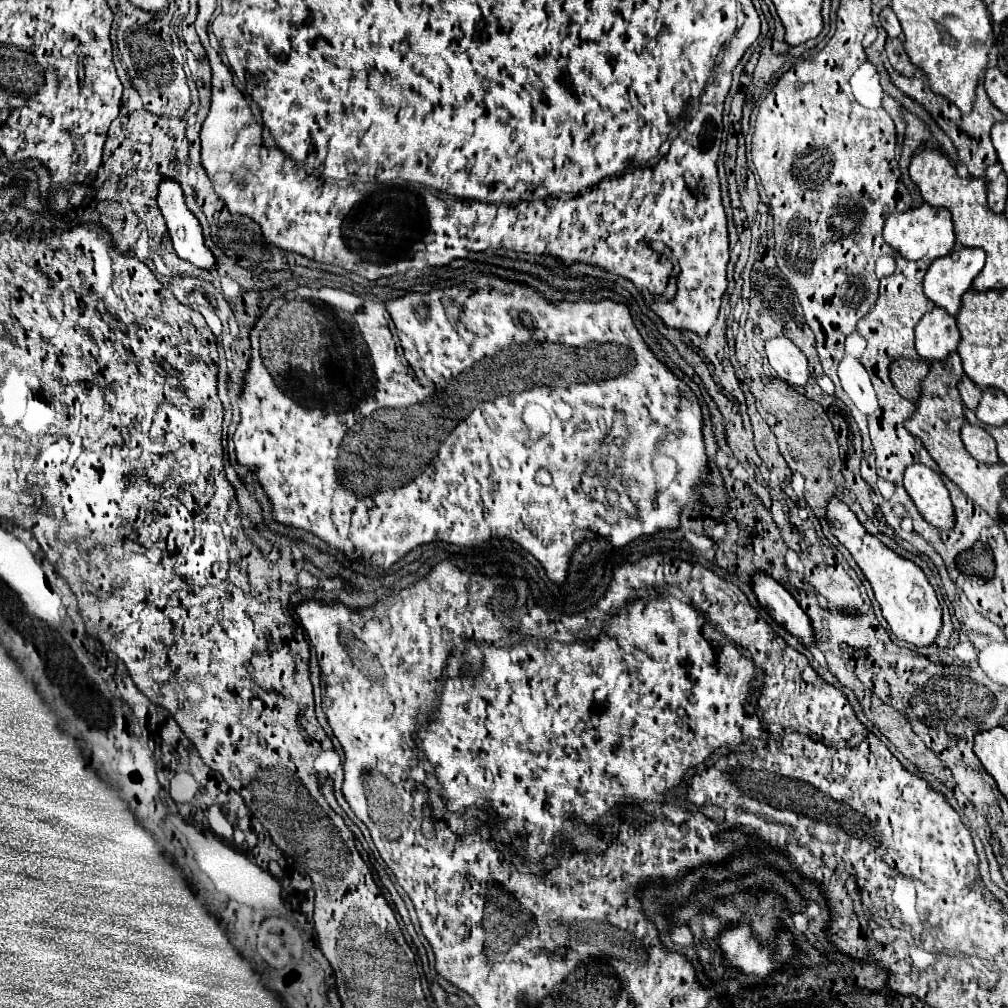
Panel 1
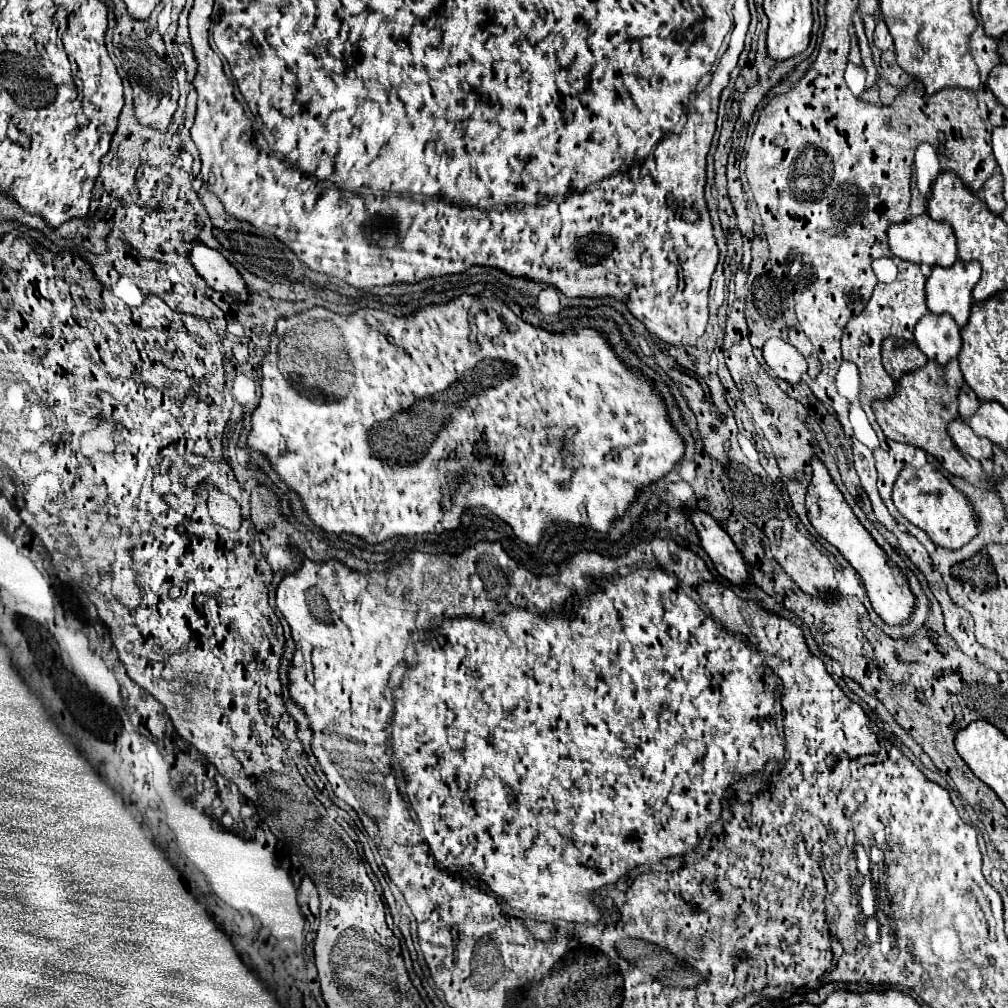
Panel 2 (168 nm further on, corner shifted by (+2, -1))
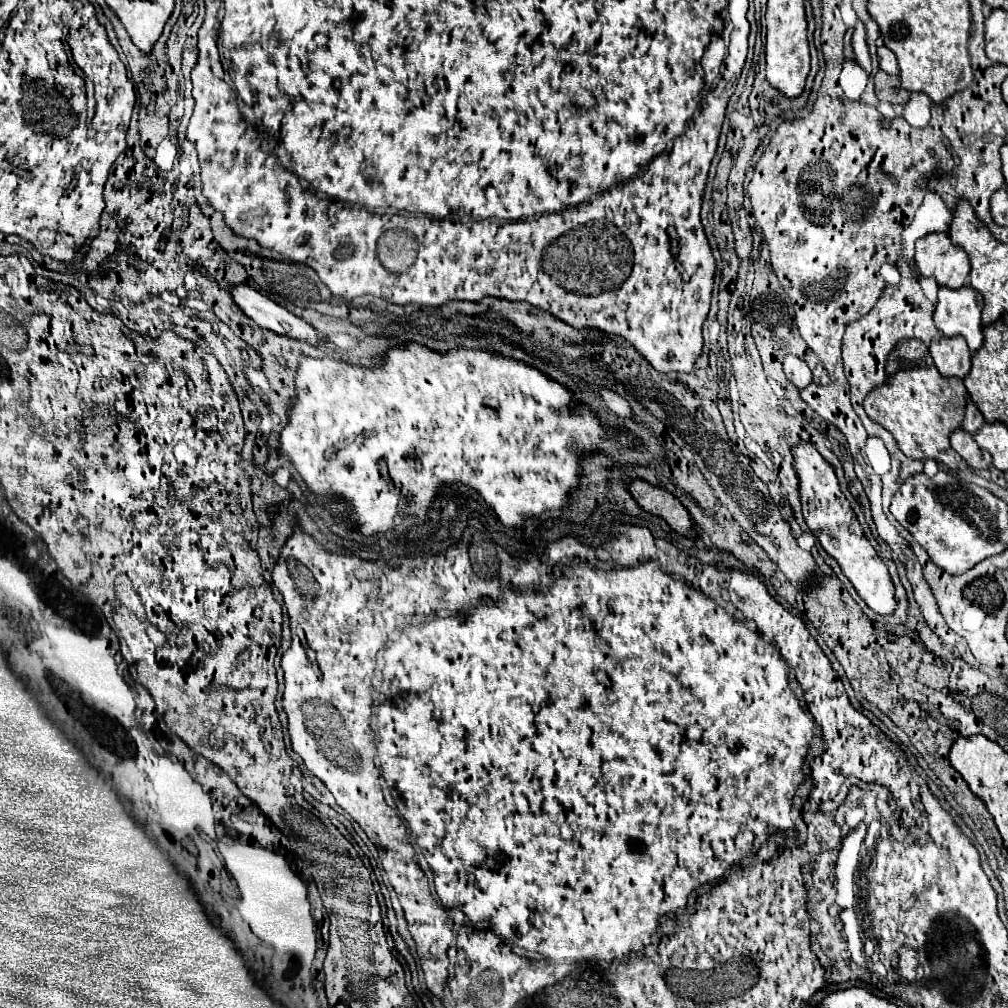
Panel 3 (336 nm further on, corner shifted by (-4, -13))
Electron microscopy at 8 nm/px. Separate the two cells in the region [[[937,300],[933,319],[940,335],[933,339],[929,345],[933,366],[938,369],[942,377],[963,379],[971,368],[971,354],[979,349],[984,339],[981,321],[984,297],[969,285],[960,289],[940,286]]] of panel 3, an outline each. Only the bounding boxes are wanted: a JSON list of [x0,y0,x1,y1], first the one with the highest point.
[[933,285,984,352],[929,334,972,379]]

